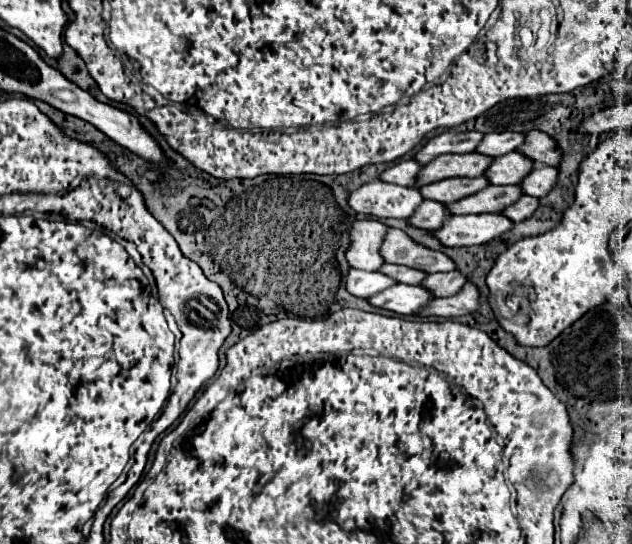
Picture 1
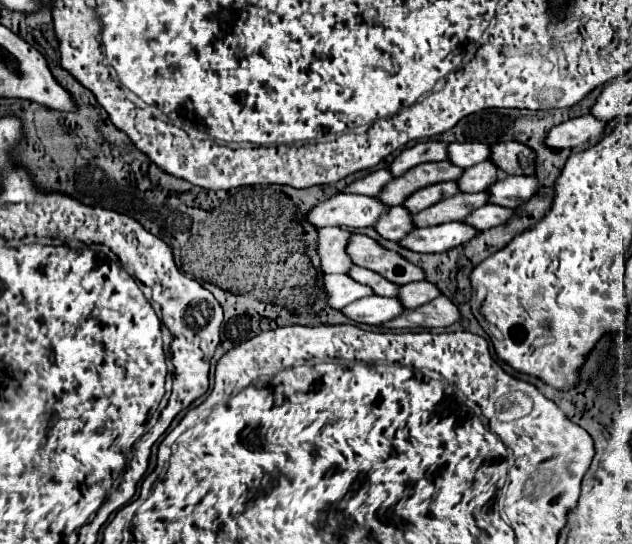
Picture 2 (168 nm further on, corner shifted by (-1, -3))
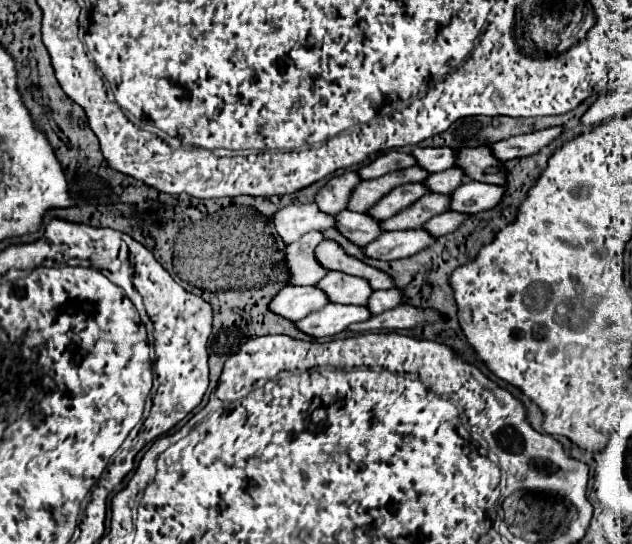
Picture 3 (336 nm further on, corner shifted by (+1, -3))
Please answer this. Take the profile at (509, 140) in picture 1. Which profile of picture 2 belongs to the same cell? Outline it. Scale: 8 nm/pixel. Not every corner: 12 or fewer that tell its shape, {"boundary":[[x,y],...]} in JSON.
{"boundary":[[486,142],[450,144],[450,160],[460,168],[490,160]]}

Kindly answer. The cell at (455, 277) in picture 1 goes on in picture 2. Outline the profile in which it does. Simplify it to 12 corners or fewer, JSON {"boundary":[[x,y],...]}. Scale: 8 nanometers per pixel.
{"boundary":[[428,280],[404,284],[398,294],[406,308],[440,296]]}

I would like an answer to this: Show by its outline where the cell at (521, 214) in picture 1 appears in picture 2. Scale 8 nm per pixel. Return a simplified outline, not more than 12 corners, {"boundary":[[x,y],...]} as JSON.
{"boundary":[[498,204],[478,208],[464,222],[480,230],[506,224],[512,208]]}

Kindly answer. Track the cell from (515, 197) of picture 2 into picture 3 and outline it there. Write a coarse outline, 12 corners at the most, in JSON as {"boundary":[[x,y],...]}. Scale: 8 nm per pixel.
{"boundary":[[460,184],[450,210],[478,214],[502,200],[502,186]]}

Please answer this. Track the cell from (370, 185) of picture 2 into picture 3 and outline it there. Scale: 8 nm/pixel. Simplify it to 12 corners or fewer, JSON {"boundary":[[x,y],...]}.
{"boundary":[[356,172],[334,176],[316,192],[320,212],[346,208],[360,182]]}

